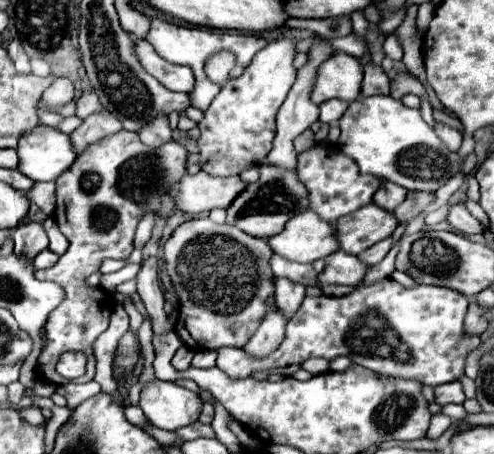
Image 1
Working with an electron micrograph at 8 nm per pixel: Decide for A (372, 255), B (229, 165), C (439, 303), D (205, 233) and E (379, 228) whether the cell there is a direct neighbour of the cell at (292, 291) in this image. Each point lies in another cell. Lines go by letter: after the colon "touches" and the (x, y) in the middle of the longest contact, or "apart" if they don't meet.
A: apart
B: apart
C: touches (298, 308)
D: touches (274, 291)
E: apart

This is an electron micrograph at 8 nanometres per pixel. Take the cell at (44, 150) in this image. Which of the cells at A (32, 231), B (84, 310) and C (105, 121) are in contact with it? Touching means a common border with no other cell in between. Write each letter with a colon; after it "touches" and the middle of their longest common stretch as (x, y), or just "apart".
A: apart
B: touches (66, 168)
C: touches (71, 145)

